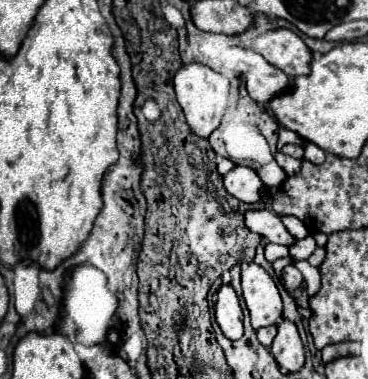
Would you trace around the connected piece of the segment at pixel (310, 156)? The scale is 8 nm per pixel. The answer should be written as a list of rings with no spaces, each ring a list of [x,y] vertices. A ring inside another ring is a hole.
[[[306,144],[306,146],[304,146],[304,150],[306,150],[304,158],[306,158],[306,160],[310,160],[312,164],[322,164],[322,162],[324,162],[324,158],[326,158],[326,152],[324,152],[324,150],[320,150],[320,148],[318,148],[318,146],[314,146],[314,144]]]

